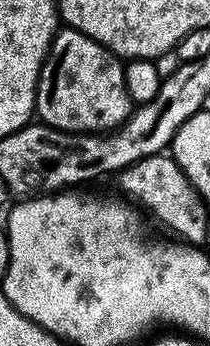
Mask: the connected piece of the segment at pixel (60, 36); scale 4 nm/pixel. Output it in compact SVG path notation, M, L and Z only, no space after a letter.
M67 26L61 27L52 39L52 49L40 71L35 115L51 128L60 128L63 132L104 134L119 128L133 111L121 57L86 34Z

